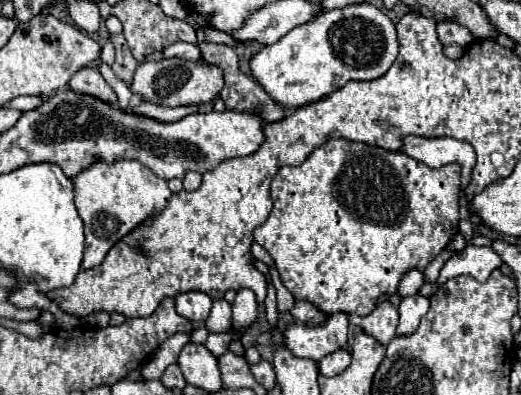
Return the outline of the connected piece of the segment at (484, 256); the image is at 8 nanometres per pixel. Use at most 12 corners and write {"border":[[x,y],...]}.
{"border":[[467,246],[441,270],[455,276],[487,280],[501,258],[491,248]]}

